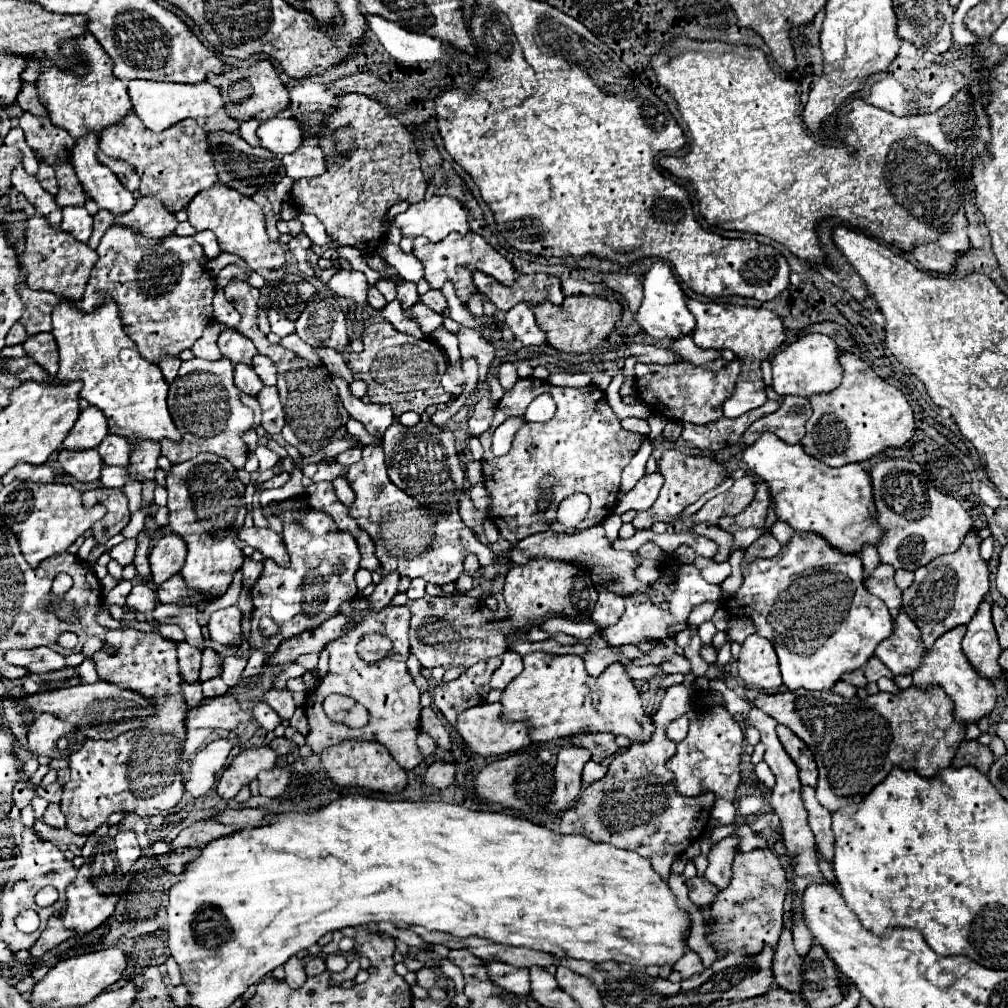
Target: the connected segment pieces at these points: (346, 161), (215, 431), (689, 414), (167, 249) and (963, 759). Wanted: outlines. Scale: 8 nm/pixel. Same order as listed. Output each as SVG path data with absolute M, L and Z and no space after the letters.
M358 92L338 96L338 106L326 114L324 128L318 140L324 140L326 146L326 172L316 178L296 180L290 192L292 204L302 214L314 214L326 226L326 232L332 236L336 246L348 244L362 250L362 254L374 254L378 242L384 238L382 216L390 206L400 200L420 202L426 192L426 178L420 170L420 154L414 144L414 136L392 116L386 106L374 98L368 98Z
M192 358L188 362L182 362L178 376L170 384L168 392L168 410L172 414L172 420L176 428L182 432L180 442L172 440L160 440L162 454L172 462L184 462L194 458L198 452L214 452L216 456L228 458L234 468L242 468L248 450L242 442L242 432L252 428L254 414L248 406L240 402L240 390L232 382L234 366L230 360L200 360Z
M718 358L702 366L688 362L676 364L642 364L636 362L636 394L650 408L650 412L660 414L668 420L708 424L722 418L722 404L736 390L736 380L742 372L742 360L734 358L730 362Z
M110 226L106 234L100 240L100 246L96 248L98 262L92 268L90 280L86 284L84 298L78 302L78 306L84 312L90 312L100 304L100 292L104 292L108 298L116 300L120 308L120 318L124 324L126 334L136 342L138 352L148 362L158 362L162 354L178 356L182 350L190 348L204 332L204 328L212 322L212 298L216 292L214 280L206 266L202 264L204 250L198 242L194 242L192 236L166 236L166 240L150 240L142 236L140 232L134 232L134 228L126 226Z
M966 740L966 742L960 744L960 748L958 748L956 756L954 756L952 766L954 766L954 768L974 766L974 768L978 768L980 772L986 774L986 772L990 770L992 762L994 762L994 752L992 752L988 746L980 744L978 740Z

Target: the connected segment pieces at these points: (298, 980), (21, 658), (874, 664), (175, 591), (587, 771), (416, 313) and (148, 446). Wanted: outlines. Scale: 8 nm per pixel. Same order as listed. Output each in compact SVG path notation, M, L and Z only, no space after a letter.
M292 956L286 964L284 964L284 972L286 972L286 984L290 986L290 988L300 988L302 984L304 984L304 980L306 980L306 972L304 972L304 966L302 966L302 962L296 958L296 956Z
M38 646L38 648L30 648L30 650L6 650L4 658L6 658L6 662L24 666L36 674L60 670L66 664L66 656L54 652L52 648L46 648L46 646Z
M872 656L872 658L868 660L864 672L866 672L866 680L868 680L868 682L876 682L876 680L882 678L882 676L886 676L886 678L892 676L890 668L886 668L886 664L882 664L882 660L878 660L876 656Z
M174 574L170 580L156 586L156 590L158 590L158 600L164 604L180 602L186 600L186 596L190 596L190 588L186 588L186 582L182 580L180 574Z
M590 760L584 766L584 772L582 772L582 786L586 788L586 784L592 784L594 780L600 780L604 774L606 774L606 766L604 764L596 764L596 762Z
M418 296L418 300L416 300L414 306L410 306L410 308L404 310L404 316L408 316L410 320L414 320L424 334L428 334L428 332L432 332L434 328L442 326L442 314L430 310L430 308L422 302L422 296Z
M142 440L142 444L138 444L138 448L132 448L132 476L136 480L146 480L146 478L154 478L154 470L156 470L156 458L160 456L160 444L156 440Z

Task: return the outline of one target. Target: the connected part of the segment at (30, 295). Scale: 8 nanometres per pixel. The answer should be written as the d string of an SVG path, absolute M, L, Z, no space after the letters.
M24 282L20 286L20 296L26 302L26 310L20 318L26 332L38 334L38 332L52 330L50 314L52 314L52 306L60 302L58 296L52 292L44 292L44 290L30 290Z

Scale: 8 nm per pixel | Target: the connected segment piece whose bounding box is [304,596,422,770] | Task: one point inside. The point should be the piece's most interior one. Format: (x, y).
(386, 688)

